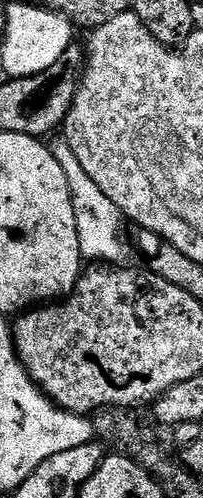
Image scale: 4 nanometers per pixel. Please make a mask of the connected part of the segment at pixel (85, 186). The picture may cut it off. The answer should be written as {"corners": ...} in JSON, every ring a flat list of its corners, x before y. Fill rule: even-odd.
{"corners":[[57,139,50,145,54,159,62,167,62,175,66,175,66,183,70,183,70,195,74,203,74,223,78,223,78,243,80,244,80,256,88,263,124,263,128,257,128,245,124,242,124,225,126,218,110,199,106,199,102,187,82,171,82,163,70,151,70,143,63,139]]}

